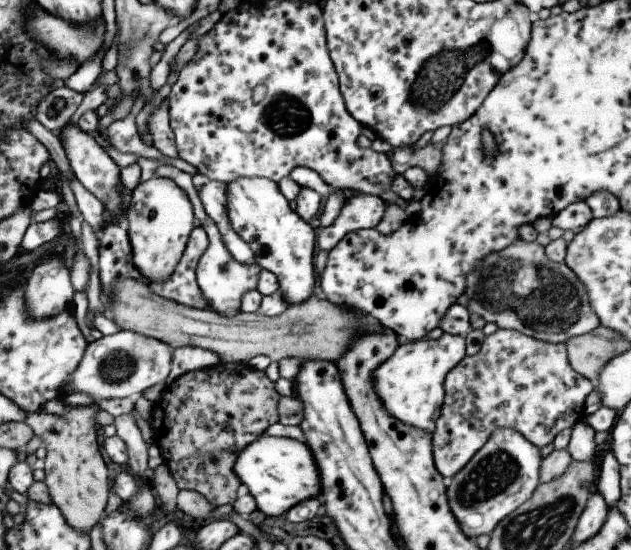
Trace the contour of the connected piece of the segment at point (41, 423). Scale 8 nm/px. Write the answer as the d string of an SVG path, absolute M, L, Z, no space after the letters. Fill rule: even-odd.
M95 403L89 406L71 406L65 404L63 414L37 412L28 413L26 419L31 430L42 440L46 448L44 483L47 485L51 500L63 513L68 525L80 533L89 533L91 528L101 522L105 515L105 506L111 489L111 472L99 451L95 416L100 410Z

